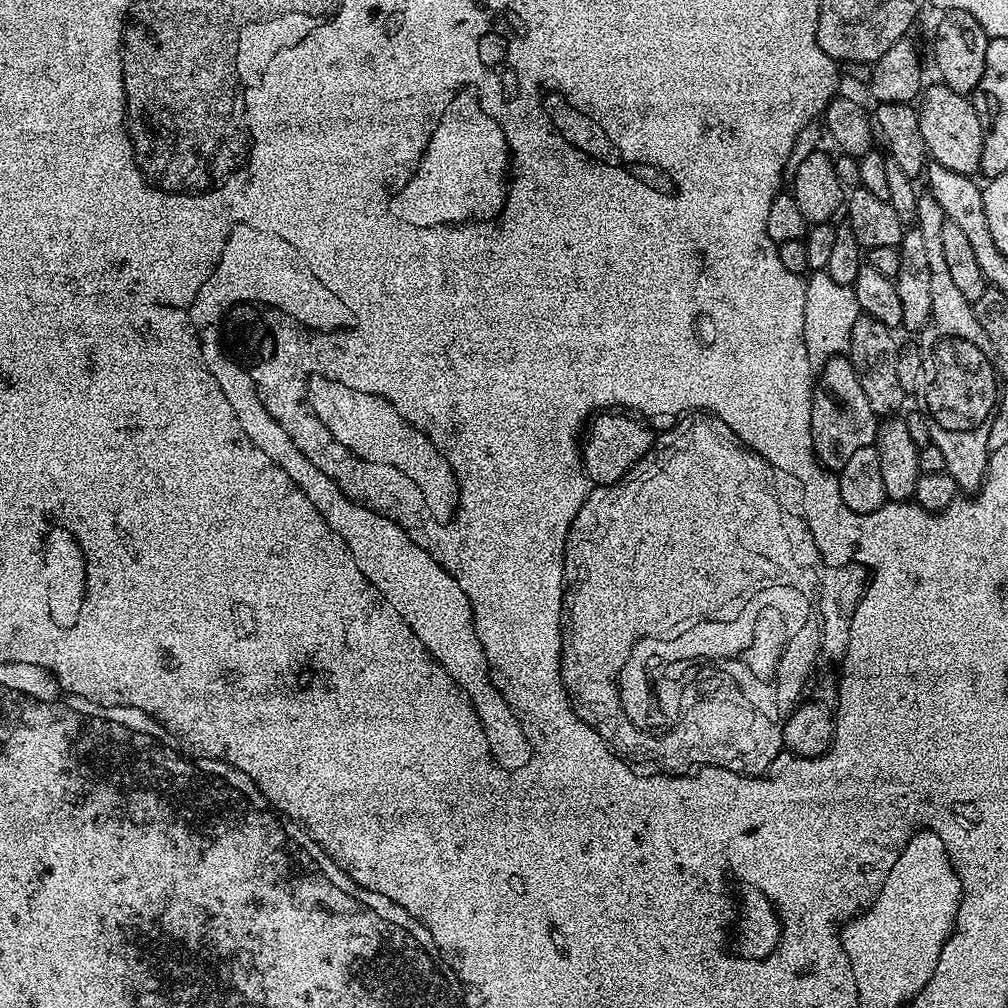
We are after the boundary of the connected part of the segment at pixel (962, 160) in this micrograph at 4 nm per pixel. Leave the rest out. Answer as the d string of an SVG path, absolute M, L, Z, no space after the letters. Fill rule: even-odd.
M935 82L923 89L918 100L922 142L926 142L928 155L935 163L946 166L963 176L972 176L980 172L982 142L984 131L978 114L968 96L950 90L942 82Z

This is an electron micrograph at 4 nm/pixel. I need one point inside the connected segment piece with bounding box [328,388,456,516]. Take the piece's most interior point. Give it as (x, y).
(390, 440)

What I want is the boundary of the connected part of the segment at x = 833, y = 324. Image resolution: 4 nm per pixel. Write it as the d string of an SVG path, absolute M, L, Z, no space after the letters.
M831 223L814 224L809 227L808 234L803 239L809 269L820 268L820 272L814 273L815 271L813 271L807 277L804 286L806 290L804 341L806 342L806 354L810 358L813 369L816 370L819 370L830 358L847 353L855 320L862 314L852 286L842 282L834 282L834 278L830 278L827 271L824 271L830 262L835 233L836 228Z

